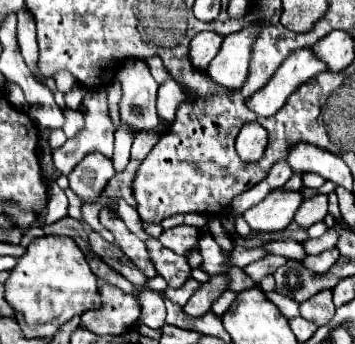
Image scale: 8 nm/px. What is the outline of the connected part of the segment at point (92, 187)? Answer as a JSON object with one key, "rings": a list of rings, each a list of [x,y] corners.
{"rings":[[[89,154],[85,156],[69,174],[71,190],[81,198],[81,202],[93,204],[99,200],[101,192],[105,190],[107,182],[113,178],[115,170],[109,158],[103,154]]]}

